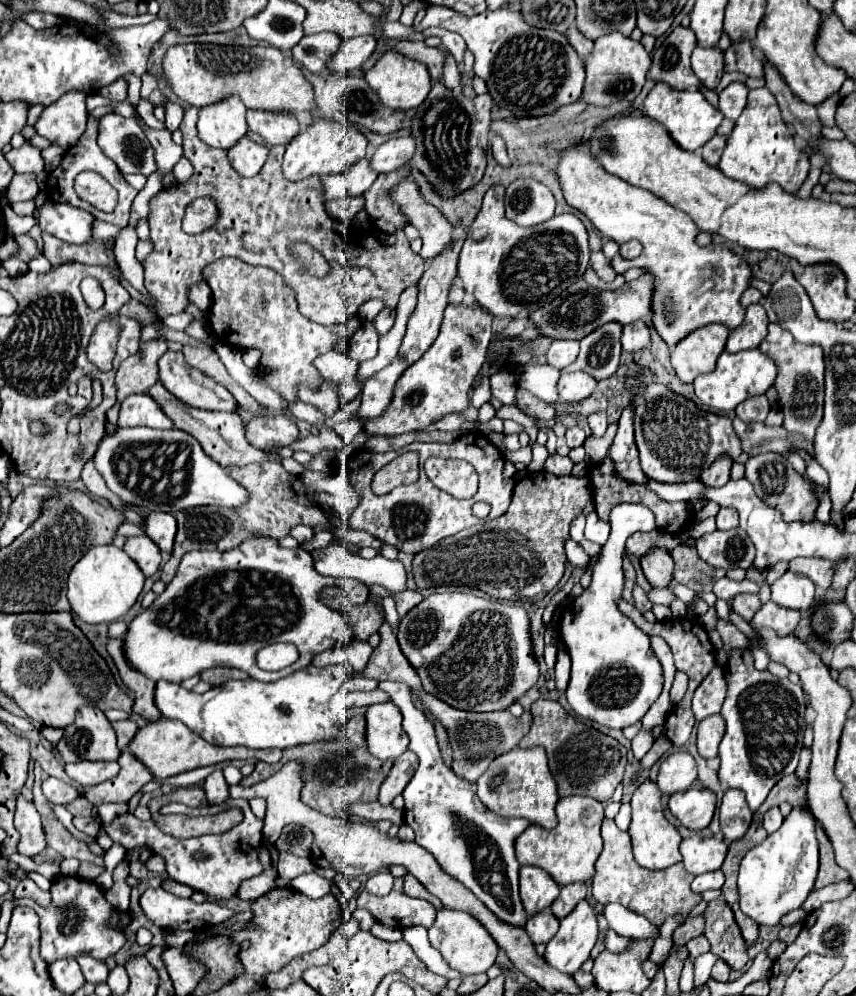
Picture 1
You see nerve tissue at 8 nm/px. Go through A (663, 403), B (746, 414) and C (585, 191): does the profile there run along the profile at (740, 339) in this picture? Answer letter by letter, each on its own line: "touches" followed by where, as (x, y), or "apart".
A: apart
B: apart
C: touches (742, 321)

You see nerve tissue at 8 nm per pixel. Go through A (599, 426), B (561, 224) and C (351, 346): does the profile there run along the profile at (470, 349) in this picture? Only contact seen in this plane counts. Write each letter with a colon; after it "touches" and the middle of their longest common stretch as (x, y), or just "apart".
A: apart
B: touches (487, 310)
C: apart

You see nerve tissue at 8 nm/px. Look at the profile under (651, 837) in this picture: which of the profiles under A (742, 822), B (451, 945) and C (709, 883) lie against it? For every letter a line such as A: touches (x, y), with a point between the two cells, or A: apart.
A: apart
B: apart
C: apart

